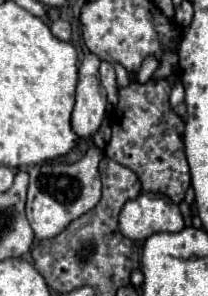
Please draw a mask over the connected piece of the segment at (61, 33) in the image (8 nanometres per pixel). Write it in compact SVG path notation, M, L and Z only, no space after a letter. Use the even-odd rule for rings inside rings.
M54 21L50 27L52 35L60 41L68 41L70 39L70 23L68 21Z

